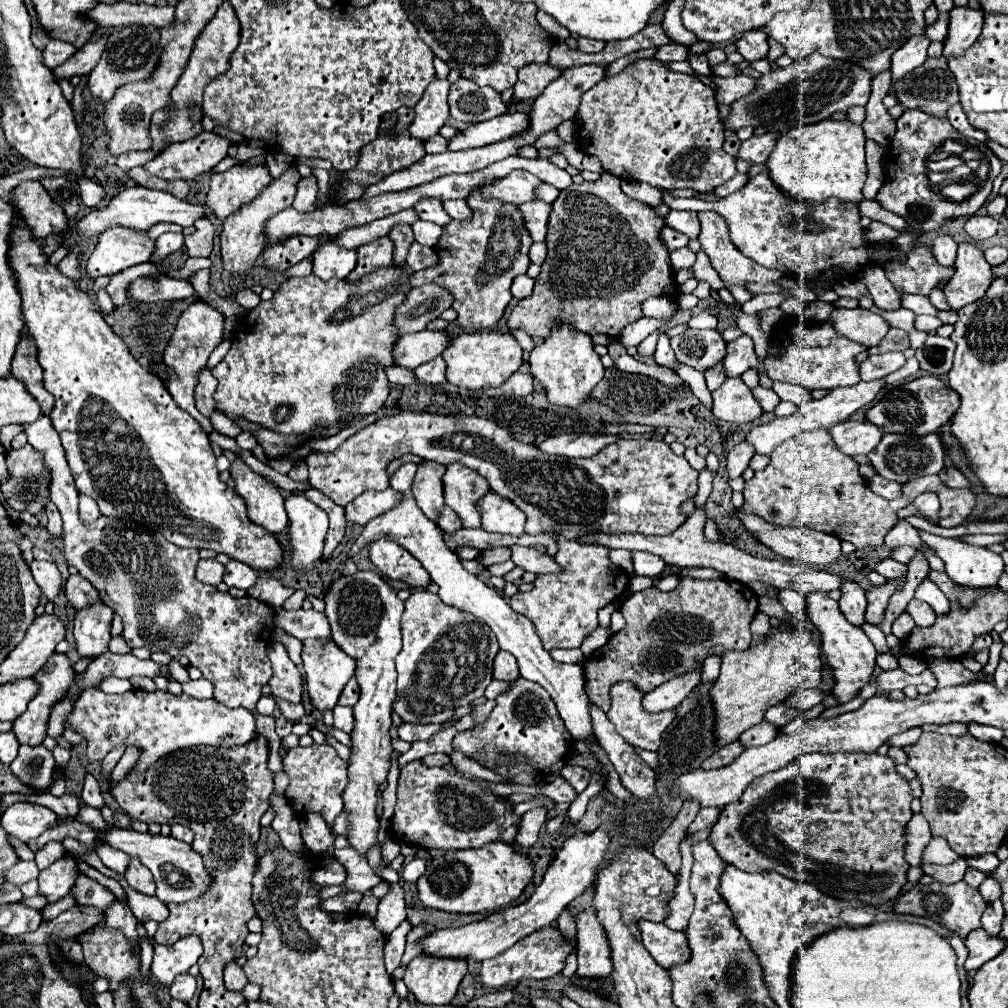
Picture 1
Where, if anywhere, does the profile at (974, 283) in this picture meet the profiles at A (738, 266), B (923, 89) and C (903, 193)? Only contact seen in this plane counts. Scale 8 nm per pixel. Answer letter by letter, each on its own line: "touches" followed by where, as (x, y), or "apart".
A: apart
B: apart
C: apart

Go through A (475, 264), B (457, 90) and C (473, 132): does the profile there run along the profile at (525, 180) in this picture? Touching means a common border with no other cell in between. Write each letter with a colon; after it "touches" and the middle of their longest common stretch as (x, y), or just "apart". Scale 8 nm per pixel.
A: touches (496, 198)
B: apart
C: apart

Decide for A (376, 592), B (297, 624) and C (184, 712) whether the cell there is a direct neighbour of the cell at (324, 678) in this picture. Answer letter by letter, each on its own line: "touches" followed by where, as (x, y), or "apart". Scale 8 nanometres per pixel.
A: touches (346, 653)
B: touches (316, 638)
C: apart

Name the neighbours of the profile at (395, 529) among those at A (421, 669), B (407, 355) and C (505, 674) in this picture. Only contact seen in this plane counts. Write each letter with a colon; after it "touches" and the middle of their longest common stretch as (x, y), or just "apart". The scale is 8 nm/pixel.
A: touches (474, 615)
B: apart
C: touches (514, 657)

